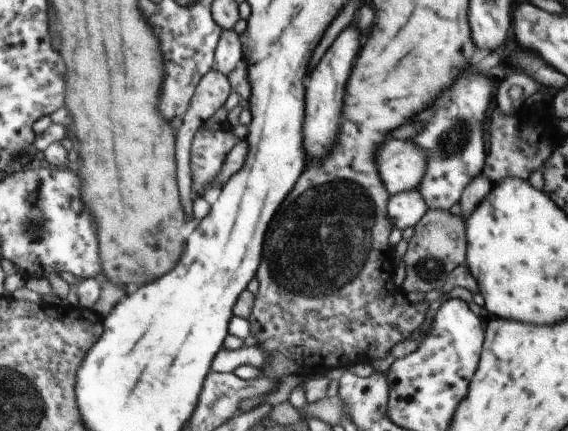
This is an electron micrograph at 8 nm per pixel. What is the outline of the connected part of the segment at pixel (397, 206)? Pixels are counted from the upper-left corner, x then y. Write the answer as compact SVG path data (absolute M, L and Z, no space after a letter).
M417 190L390 196L387 205L388 220L394 227L405 230L413 228L429 210L423 195Z

